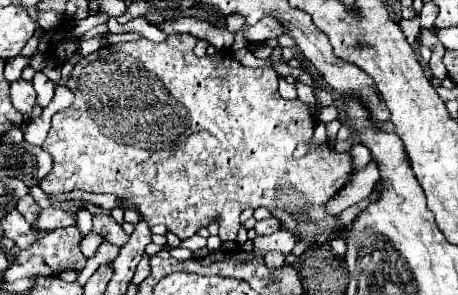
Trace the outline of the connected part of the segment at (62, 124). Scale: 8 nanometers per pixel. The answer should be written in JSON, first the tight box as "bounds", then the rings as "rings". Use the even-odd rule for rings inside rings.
{"bounds":[40,34,352,246],"rings":[[[172,34],[166,36],[164,42],[156,44],[150,42],[146,38],[140,38],[136,42],[120,42],[114,46],[104,46],[98,52],[92,52],[90,56],[82,58],[80,64],[74,66],[72,76],[68,80],[68,88],[74,92],[74,104],[66,110],[60,110],[52,116],[52,126],[48,130],[48,136],[42,144],[42,148],[52,154],[54,158],[54,168],[50,170],[50,174],[40,182],[40,188],[48,194],[48,196],[58,196],[64,192],[72,192],[72,190],[82,190],[82,192],[92,192],[92,194],[114,194],[120,204],[124,208],[136,208],[144,220],[148,222],[148,226],[156,226],[156,224],[164,224],[172,234],[176,234],[178,238],[190,238],[198,232],[198,228],[208,226],[210,222],[214,222],[216,218],[220,220],[220,240],[222,242],[232,242],[238,236],[240,230],[240,214],[246,208],[258,208],[264,206],[270,210],[270,214],[274,218],[280,220],[282,230],[292,232],[298,240],[316,246],[316,244],[326,244],[338,236],[342,236],[346,232],[346,226],[340,226],[340,216],[328,214],[326,212],[326,204],[336,198],[336,194],[346,186],[346,182],[352,176],[352,156],[350,152],[336,152],[332,150],[330,144],[320,144],[308,150],[306,156],[296,158],[294,150],[300,142],[310,142],[314,136],[314,128],[316,128],[316,120],[310,114],[310,106],[306,102],[302,102],[300,98],[294,100],[286,100],[280,96],[278,92],[278,74],[272,68],[248,68],[244,64],[240,64],[232,52],[224,52],[218,50],[214,56],[202,56],[198,58],[194,54],[194,46],[196,46],[198,38],[192,34]]]}

